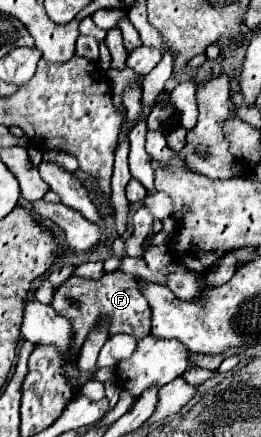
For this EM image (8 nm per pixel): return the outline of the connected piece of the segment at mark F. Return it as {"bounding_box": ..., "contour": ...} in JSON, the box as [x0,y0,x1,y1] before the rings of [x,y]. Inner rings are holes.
{"bounding_box":[51,270,151,358],"contour":[[[123,270],[105,272],[99,280],[71,276],[67,282],[63,282],[55,290],[51,306],[57,314],[65,316],[73,326],[73,338],[71,338],[73,358],[79,354],[87,336],[93,332],[93,328],[103,318],[109,322],[109,334],[117,334],[117,332],[131,334],[135,340],[139,340],[139,338],[149,336],[149,330],[151,330],[151,306],[141,292],[141,280],[137,280],[135,276],[131,276]],[[71,300],[75,300],[79,304],[79,308],[75,308],[75,304],[71,304]]]}

